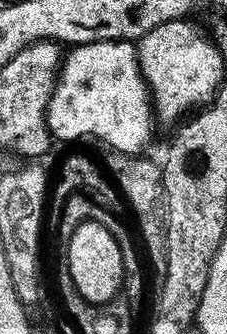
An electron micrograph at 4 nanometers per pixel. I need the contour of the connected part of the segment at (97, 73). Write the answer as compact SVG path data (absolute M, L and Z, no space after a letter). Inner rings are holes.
M96 41L90 45L72 46L64 54L57 79L57 86L45 109L45 124L54 138L77 141L80 137L98 137L118 153L140 154L153 137L155 114L149 84L143 79L137 62L137 47L132 41Z

